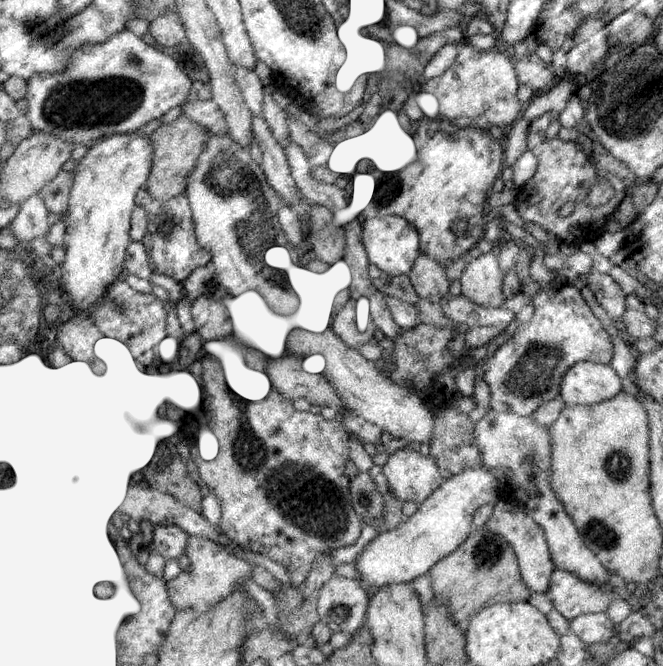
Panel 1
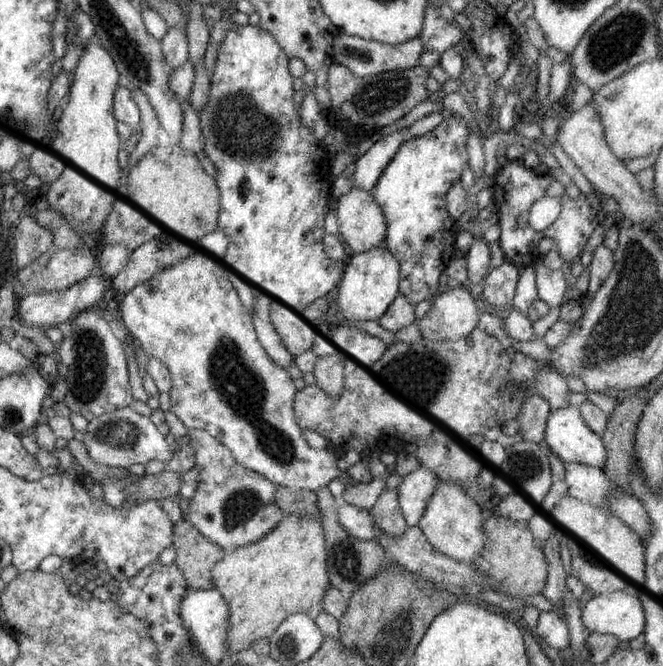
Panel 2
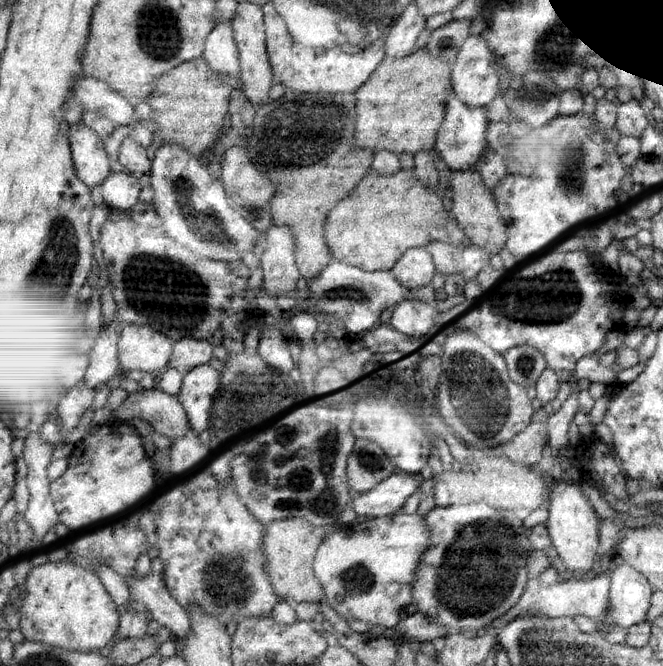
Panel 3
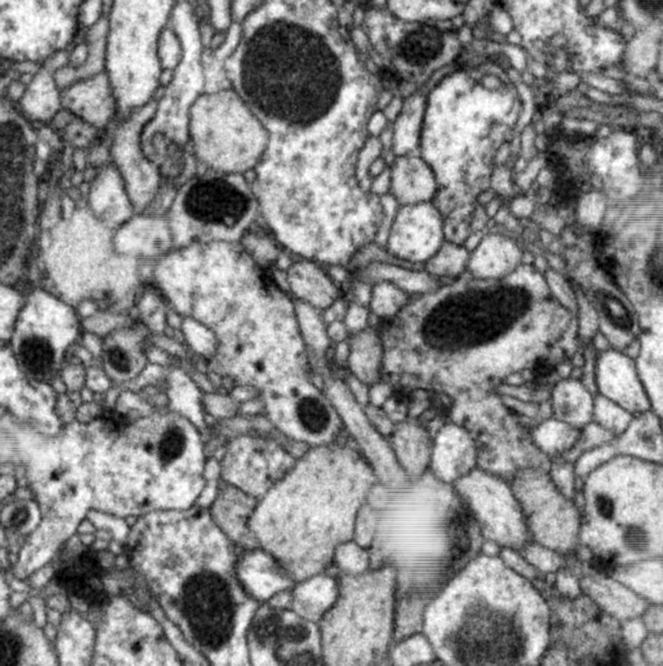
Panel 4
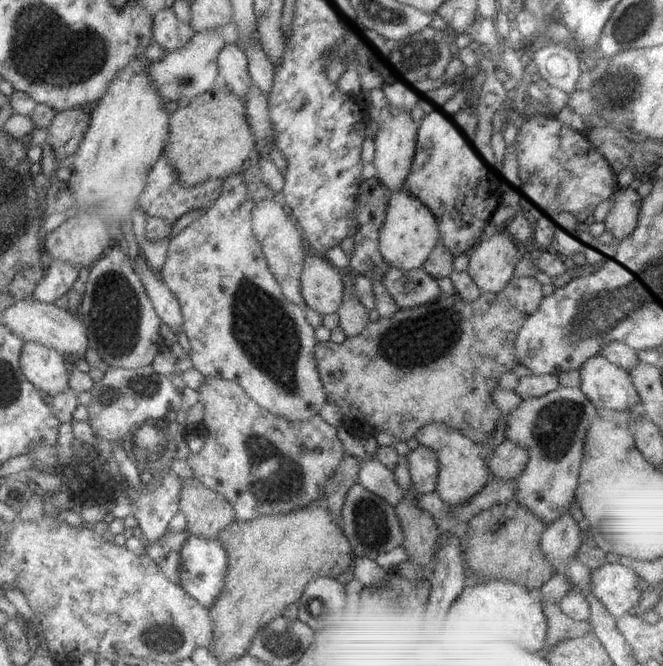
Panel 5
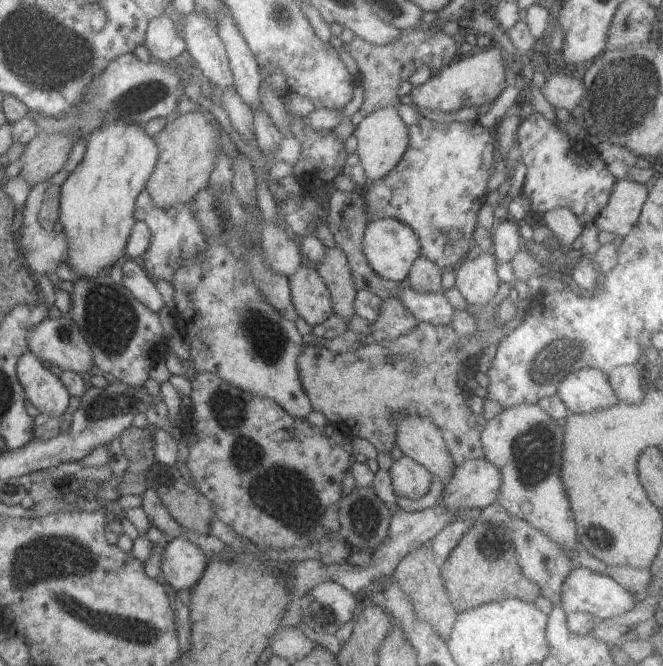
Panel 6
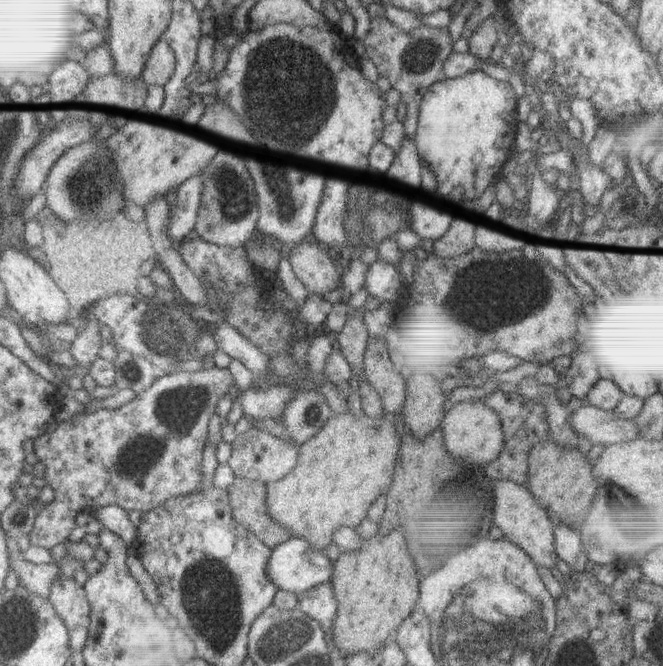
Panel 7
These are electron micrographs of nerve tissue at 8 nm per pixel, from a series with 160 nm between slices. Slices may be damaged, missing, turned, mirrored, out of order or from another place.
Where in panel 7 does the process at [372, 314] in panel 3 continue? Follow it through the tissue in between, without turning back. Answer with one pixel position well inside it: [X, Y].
[272, 403]

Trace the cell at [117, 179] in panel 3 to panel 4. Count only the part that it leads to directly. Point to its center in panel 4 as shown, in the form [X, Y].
[572, 403]

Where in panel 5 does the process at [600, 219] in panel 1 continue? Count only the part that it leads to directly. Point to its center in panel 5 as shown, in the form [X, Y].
[562, 173]

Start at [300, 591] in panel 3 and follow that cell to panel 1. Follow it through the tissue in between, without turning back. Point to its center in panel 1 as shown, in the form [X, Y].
[176, 146]

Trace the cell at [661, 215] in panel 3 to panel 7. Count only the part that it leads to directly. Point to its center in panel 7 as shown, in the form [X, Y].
[70, 600]

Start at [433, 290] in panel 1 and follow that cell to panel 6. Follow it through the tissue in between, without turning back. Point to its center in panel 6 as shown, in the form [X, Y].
[425, 276]

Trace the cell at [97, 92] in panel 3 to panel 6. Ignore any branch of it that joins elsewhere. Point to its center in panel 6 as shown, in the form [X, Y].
[475, 485]

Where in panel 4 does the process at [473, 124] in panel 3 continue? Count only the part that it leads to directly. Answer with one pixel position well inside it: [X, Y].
[259, 572]

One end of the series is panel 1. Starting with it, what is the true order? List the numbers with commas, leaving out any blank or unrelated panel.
1, 6, 5, 2, 4, 7, 3

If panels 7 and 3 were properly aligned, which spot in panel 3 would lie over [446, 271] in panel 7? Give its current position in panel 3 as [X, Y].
[220, 333]

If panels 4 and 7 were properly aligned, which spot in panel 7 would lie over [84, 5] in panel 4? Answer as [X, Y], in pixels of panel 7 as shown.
[82, 17]

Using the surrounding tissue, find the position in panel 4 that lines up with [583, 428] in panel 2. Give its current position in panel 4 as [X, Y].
[620, 378]

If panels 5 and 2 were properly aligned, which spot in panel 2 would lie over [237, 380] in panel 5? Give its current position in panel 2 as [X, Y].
[208, 425]

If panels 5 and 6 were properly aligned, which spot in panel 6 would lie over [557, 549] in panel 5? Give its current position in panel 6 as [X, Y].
[552, 553]

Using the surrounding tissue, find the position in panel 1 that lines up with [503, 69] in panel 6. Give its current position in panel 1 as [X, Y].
[516, 61]

